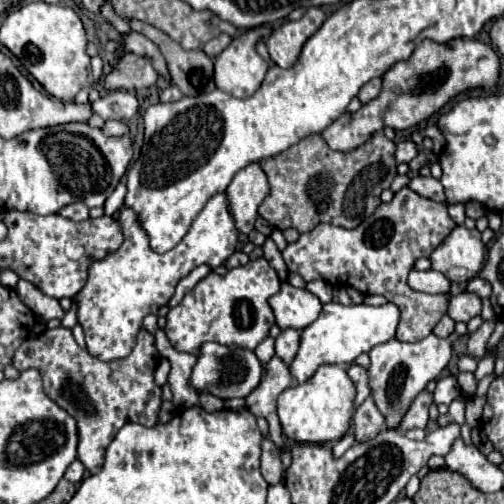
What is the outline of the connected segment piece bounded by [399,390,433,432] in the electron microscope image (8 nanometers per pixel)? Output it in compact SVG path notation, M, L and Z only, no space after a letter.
M423 390L415 396L415 400L411 402L407 414L403 416L401 424L399 424L399 430L405 432L405 430L411 430L411 428L425 428L427 422L429 422L429 404L433 402L433 394Z

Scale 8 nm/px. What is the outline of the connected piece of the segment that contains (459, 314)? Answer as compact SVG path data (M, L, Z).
M461 292L449 298L449 312L455 322L469 322L473 316L481 314L481 298L471 292Z

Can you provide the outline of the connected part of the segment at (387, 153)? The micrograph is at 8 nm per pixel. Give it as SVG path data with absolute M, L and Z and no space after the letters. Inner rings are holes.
M377 130L363 146L351 152L335 152L327 148L321 134L303 138L283 154L261 160L261 170L267 174L271 192L261 202L259 214L277 230L295 228L311 232L317 224L327 222L341 228L357 228L381 204L381 190L389 188L397 176L397 162L393 160L395 144Z

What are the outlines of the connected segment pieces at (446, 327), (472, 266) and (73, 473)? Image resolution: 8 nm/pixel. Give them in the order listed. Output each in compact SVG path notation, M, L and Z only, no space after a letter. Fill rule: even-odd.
M445 314L445 316L439 320L439 324L433 328L433 334L439 336L439 338L447 338L449 334L453 334L453 324L455 324L455 322Z
M465 226L455 228L449 234L449 240L441 248L433 250L431 262L433 270L443 272L445 276L451 270L451 282L465 282L475 278L485 260L485 246L481 242L479 230L467 230Z
M75 460L75 462L73 462L69 468L67 468L65 478L67 478L69 482L77 484L77 482L81 482L81 480L83 480L83 474L85 474L85 466L83 466L79 460Z

